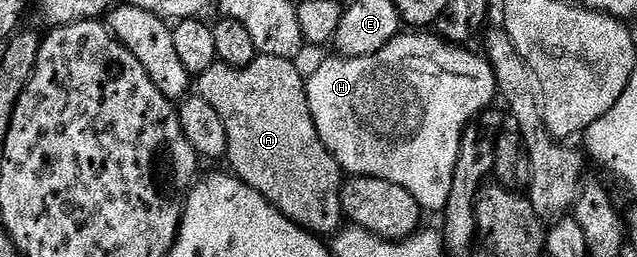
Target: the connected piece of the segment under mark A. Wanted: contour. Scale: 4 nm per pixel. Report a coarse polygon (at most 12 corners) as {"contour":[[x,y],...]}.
{"contour":[[292,61],[215,63],[231,172],[313,235],[344,217],[342,170]]}

